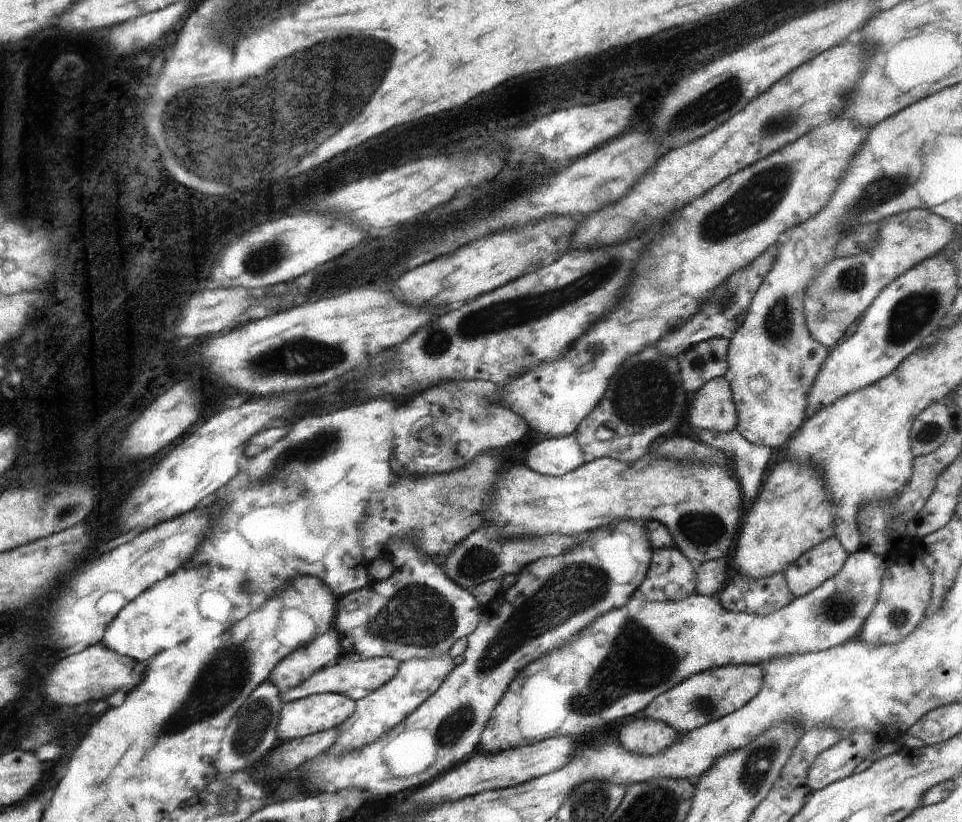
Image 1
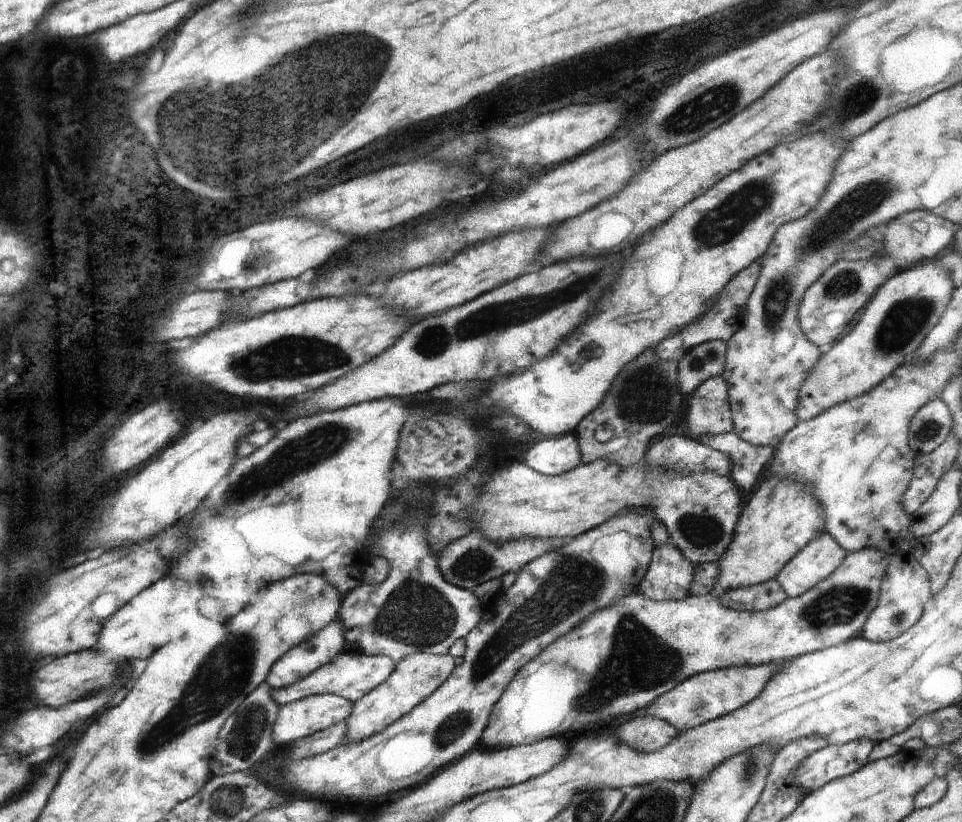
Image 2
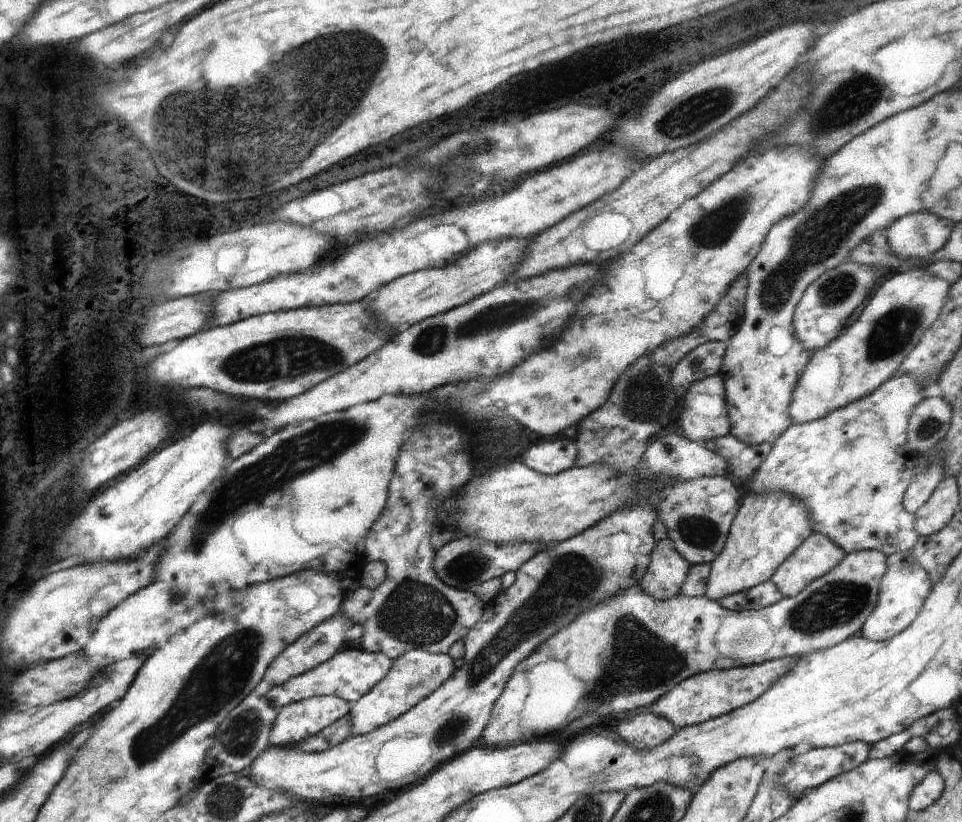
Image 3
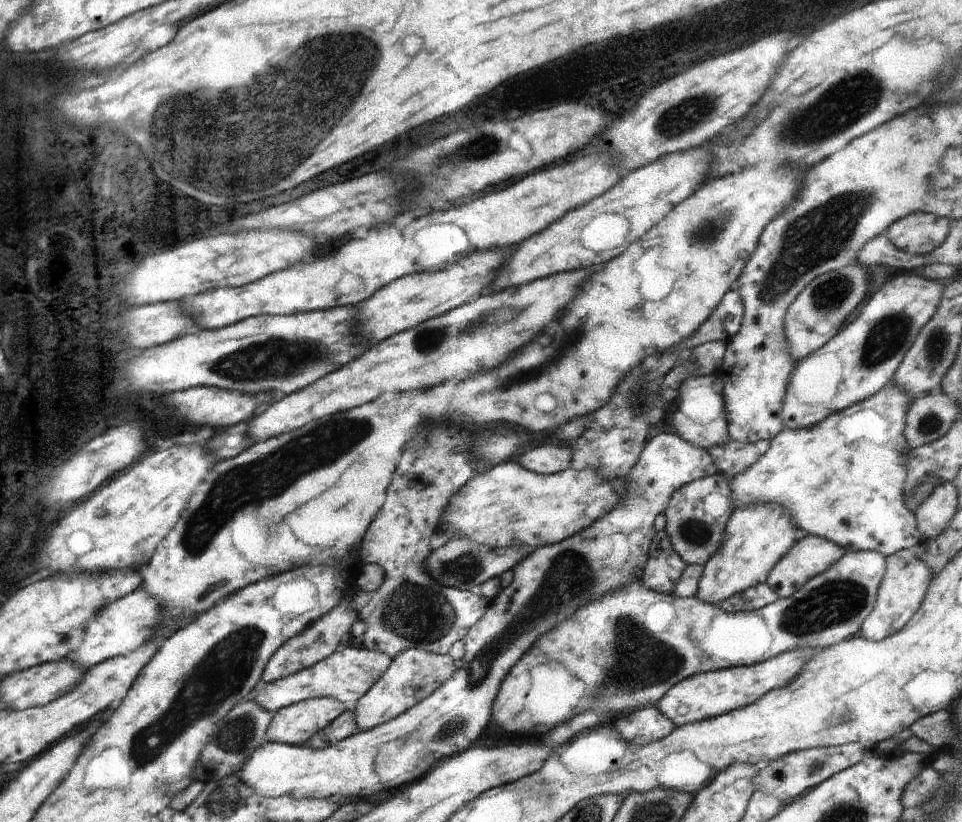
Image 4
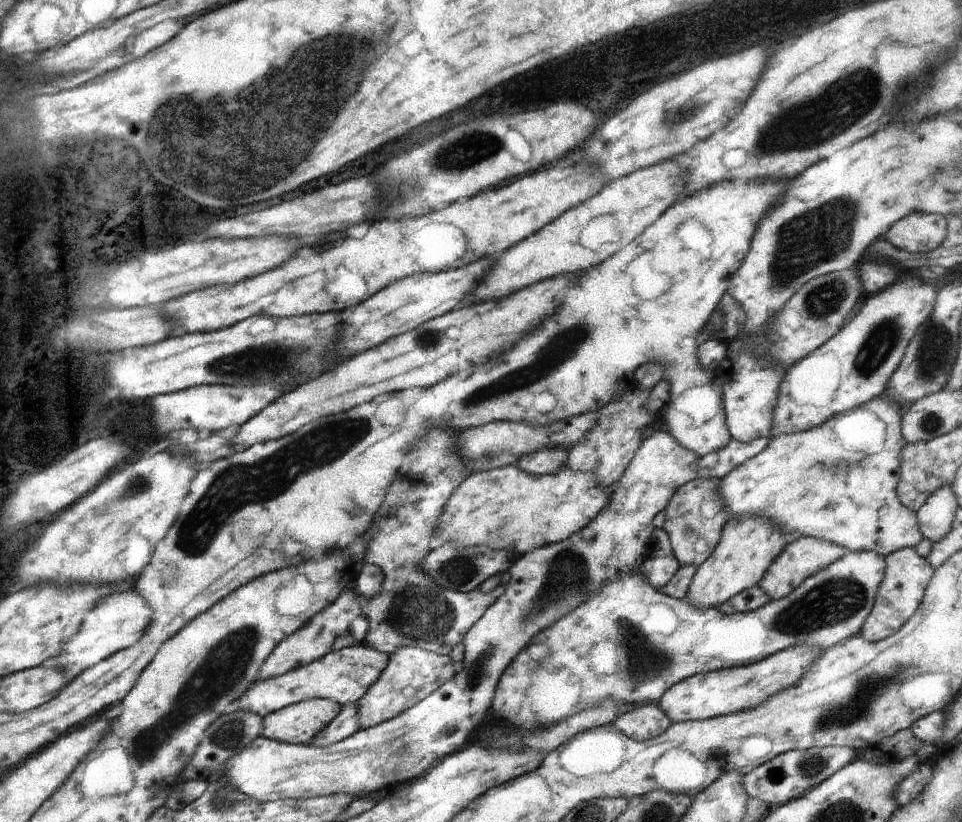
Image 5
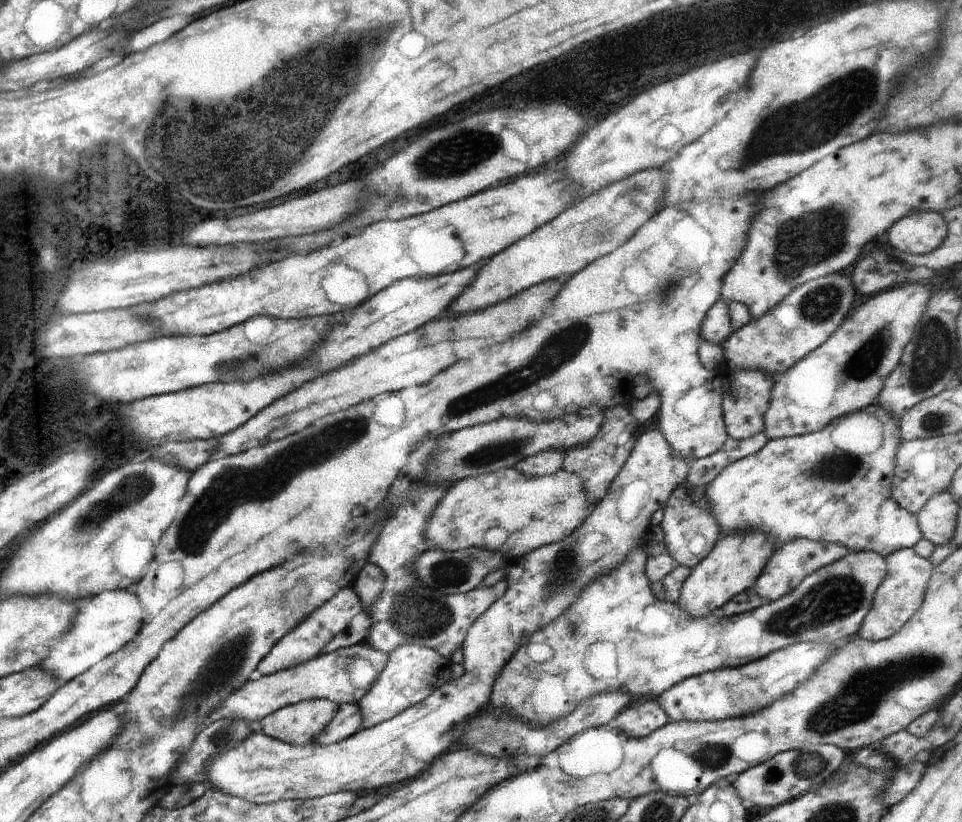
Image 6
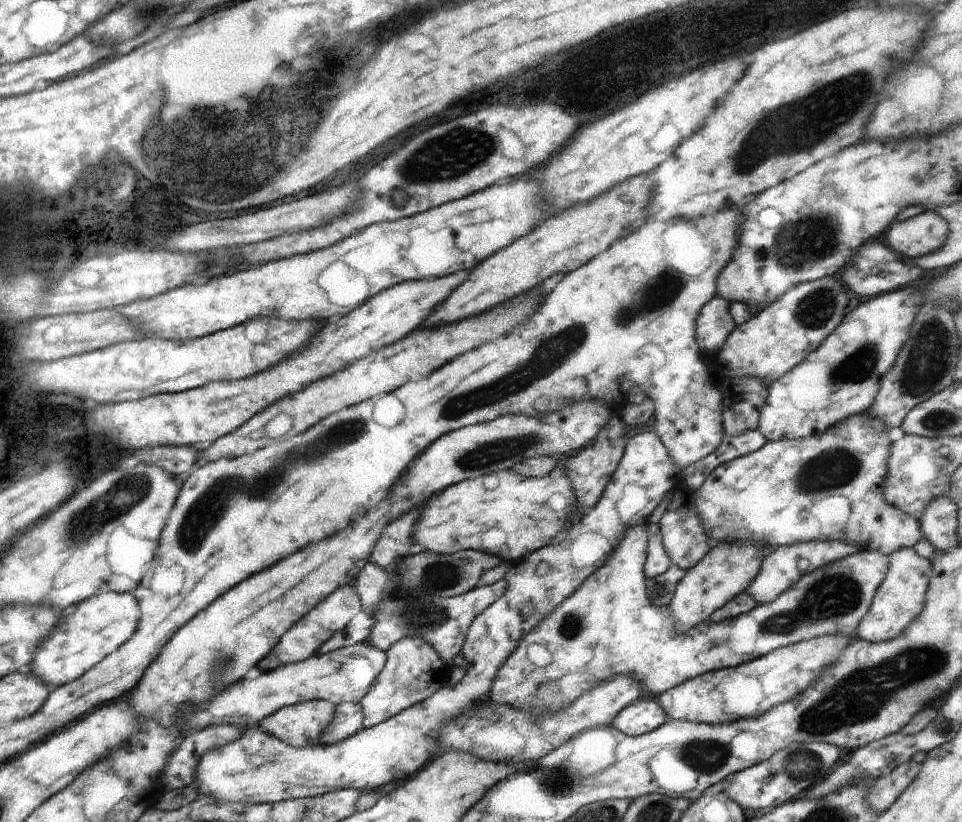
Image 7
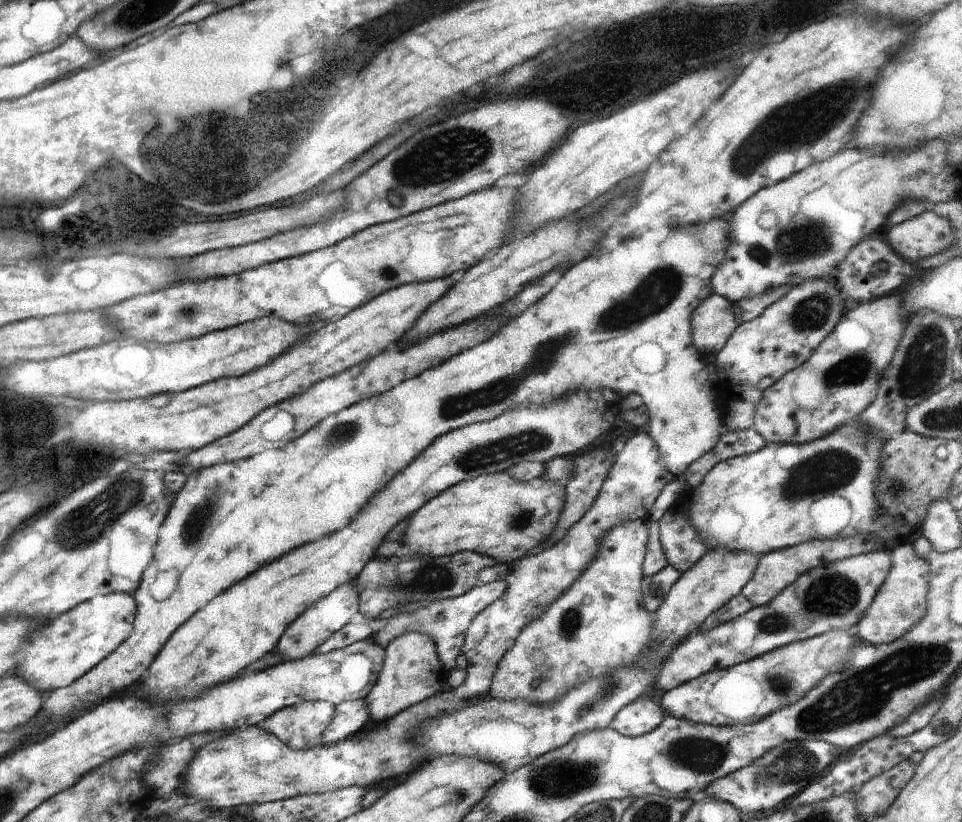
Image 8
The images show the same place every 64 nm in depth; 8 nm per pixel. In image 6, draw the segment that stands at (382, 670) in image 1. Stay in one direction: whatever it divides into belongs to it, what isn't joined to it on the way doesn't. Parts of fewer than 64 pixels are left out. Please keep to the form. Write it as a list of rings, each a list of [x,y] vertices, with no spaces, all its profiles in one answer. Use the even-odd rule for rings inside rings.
[[[367,642],[318,655],[308,662],[266,675],[258,680],[246,681],[234,691],[207,718],[207,723],[225,718],[243,718],[245,721],[261,721],[265,716],[286,705],[312,699],[328,699],[337,705],[357,702],[376,682],[384,670],[388,655],[373,649]]]

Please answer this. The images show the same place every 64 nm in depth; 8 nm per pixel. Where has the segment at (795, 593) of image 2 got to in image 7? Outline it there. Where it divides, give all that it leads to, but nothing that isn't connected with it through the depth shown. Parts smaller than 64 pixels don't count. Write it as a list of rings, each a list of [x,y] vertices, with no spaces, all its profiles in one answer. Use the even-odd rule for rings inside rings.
[[[830,539],[799,542],[767,550],[760,572],[754,577],[746,591],[755,598],[757,604],[769,603],[776,600],[780,593],[788,590],[795,582],[798,582],[801,576],[830,565],[860,550],[862,548],[859,545]]]

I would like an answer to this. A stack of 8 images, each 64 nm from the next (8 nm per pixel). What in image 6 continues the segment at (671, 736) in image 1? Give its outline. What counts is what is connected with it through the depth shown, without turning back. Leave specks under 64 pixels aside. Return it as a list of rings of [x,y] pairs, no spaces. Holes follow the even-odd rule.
[[[648,698],[631,703],[609,722],[608,727],[629,737],[642,738],[663,727],[668,721],[658,701]]]

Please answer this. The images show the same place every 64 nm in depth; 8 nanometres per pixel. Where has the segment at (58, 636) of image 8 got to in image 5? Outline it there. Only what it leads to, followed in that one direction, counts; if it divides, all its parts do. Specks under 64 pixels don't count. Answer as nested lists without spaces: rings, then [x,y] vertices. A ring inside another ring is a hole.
[[[128,590],[108,595],[86,614],[79,632],[67,642],[59,657],[52,663],[56,663],[68,678],[78,677],[83,670],[90,669],[105,658],[134,646],[150,626],[151,616],[151,609],[139,591]]]

